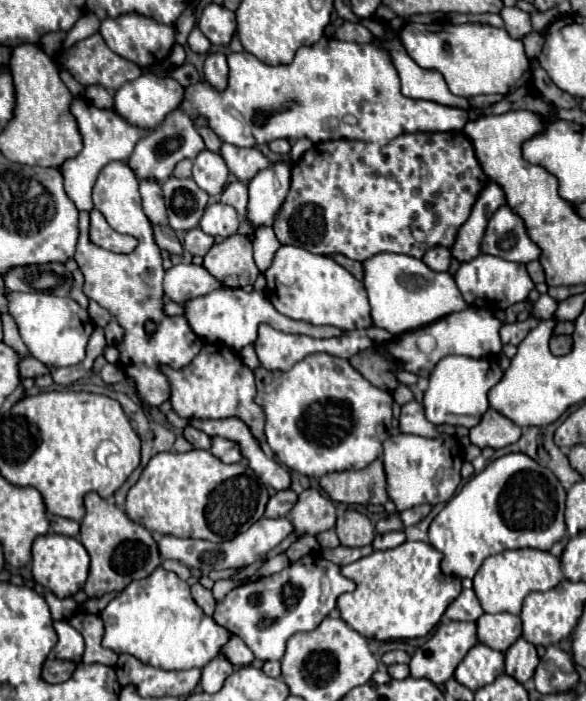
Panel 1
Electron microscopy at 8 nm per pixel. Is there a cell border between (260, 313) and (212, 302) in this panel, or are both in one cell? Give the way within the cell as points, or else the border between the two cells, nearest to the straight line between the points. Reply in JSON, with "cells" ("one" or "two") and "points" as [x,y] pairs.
{"cells":"one","points":[[245,330],[236,317]]}

